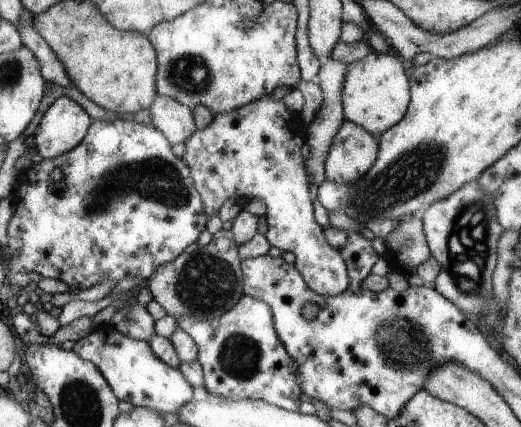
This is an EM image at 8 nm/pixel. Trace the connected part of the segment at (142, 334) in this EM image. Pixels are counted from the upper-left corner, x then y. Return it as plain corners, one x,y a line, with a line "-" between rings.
137,301
129,307
122,307
115,313
109,324
115,326
119,333
136,340
149,341
155,334
155,321
145,306

